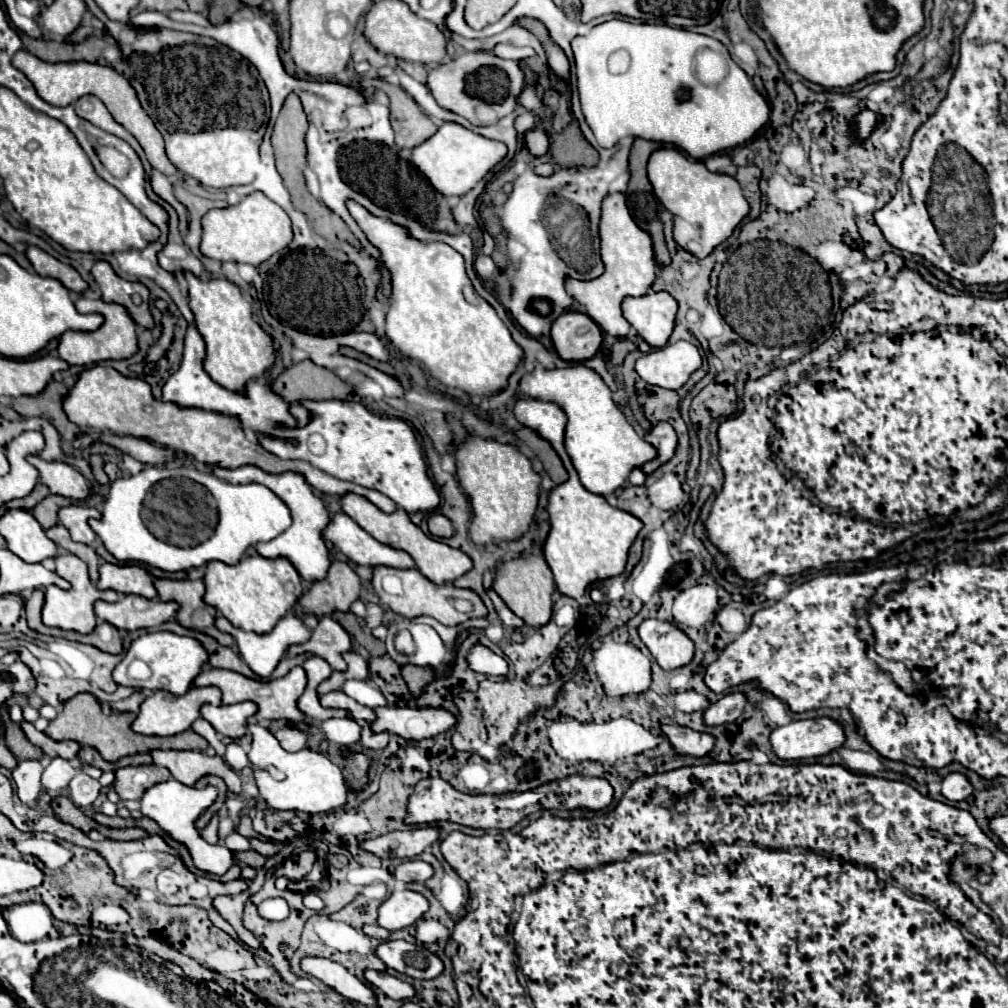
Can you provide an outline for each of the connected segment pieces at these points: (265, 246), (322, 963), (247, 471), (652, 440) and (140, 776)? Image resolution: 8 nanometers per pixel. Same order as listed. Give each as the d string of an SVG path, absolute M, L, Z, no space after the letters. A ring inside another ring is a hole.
M262 192L248 194L240 204L222 210L210 210L202 218L202 244L200 252L214 260L232 260L258 266L274 252L286 248L292 240L288 214Z
M304 958L300 962L300 966L306 974L322 980L324 984L334 988L344 998L360 1002L364 1006L376 1004L376 996L370 990L370 986L360 982L356 976L352 976L344 966L340 966L332 960L326 960L326 958Z
M214 466L212 474L222 478L222 480L228 480L230 484L250 484L250 482L262 484L262 486L270 488L290 508L292 526L288 530L284 530L280 536L276 536L274 540L256 544L256 550L258 550L260 556L264 556L264 558L288 558L306 582L322 580L326 576L330 560L328 560L328 548L326 548L324 538L322 538L322 530L330 522L330 516L328 516L324 502L314 494L314 490L308 486L308 482L304 480L302 474L294 474L294 472L292 474L290 472L270 474L270 472L264 472L258 466L244 466L242 470L226 470L226 468Z
M658 422L650 432L646 432L644 440L658 450L658 456L642 466L644 474L652 474L656 468L660 468L662 464L666 464L672 458L672 454L676 452L676 446L678 446L678 438L676 438L674 428L668 422Z
M144 764L144 766L128 766L114 770L114 784L112 788L122 800L140 800L140 796L160 784L170 780L172 774L168 768L156 766L156 764Z

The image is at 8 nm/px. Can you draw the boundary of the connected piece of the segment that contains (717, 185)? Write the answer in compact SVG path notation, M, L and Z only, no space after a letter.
M660 148L650 156L648 178L664 208L674 216L674 240L696 258L706 258L750 212L740 184L732 176L710 172L703 161L688 158L676 148Z

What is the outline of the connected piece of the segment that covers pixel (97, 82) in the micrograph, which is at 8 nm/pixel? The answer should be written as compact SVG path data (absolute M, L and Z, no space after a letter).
M24 48L14 54L12 64L20 72L26 74L26 78L34 84L38 96L44 98L52 106L68 106L84 94L98 96L104 102L104 106L110 110L112 118L118 124L122 124L140 142L140 146L144 148L146 158L148 158L148 162L154 170L160 170L164 174L174 174L176 172L174 164L168 160L168 156L164 152L162 134L156 130L154 122L142 110L134 88L128 84L128 80L122 74L108 74L108 68L104 68L100 64L90 64L90 62L56 62L56 64L50 64L50 62L44 62L44 60L36 58L34 54L28 54L28 50L24 50Z

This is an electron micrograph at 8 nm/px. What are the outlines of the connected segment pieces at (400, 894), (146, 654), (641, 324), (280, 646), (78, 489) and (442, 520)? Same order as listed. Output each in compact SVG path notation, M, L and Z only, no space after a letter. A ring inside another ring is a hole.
M408 888L394 890L392 896L378 908L378 924L390 932L412 926L428 910L428 902L422 894Z
M150 632L150 634L136 638L130 644L126 656L114 668L112 678L120 686L132 686L132 688L140 688L140 690L166 690L174 696L182 696L190 688L192 680L200 674L206 660L208 660L208 654L198 640L188 638L188 636L178 636L174 632ZM132 660L142 660L148 664L148 668L150 668L148 680L134 680L128 676L128 666Z
M648 292L640 298L626 298L622 302L624 318L636 328L638 336L652 348L662 348L672 330L678 304L668 292Z
M286 614L284 618L280 618L280 622L274 626L274 630L272 632L268 632L268 634L254 634L254 632L244 632L244 630L240 630L240 628L234 628L224 616L218 616L216 618L216 628L220 630L220 632L226 632L226 634L230 634L234 640L236 640L236 646L238 646L238 650L240 650L240 656L242 656L242 660L250 666L250 670L254 672L254 674L258 674L260 678L268 678L272 672L274 672L274 668L278 666L278 662L282 660L282 656L284 656L284 652L288 650L288 646L292 646L292 644L302 644L302 642L306 642L308 638L310 638L310 630L306 630L306 626L304 626L304 622L296 616L296 614Z
M28 456L28 462L36 466L39 472L39 480L50 488L52 494L60 494L72 500L84 500L90 494L88 480L74 470L66 462L46 462L38 456Z
M432 514L428 518L428 530L436 538L450 538L454 534L454 528L452 528L450 520L446 516L442 516L442 514Z

